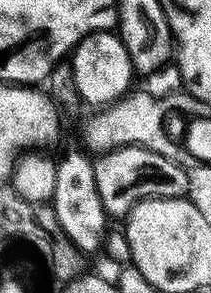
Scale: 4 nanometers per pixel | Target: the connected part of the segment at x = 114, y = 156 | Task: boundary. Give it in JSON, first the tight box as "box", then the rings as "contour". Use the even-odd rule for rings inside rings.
{"box":[93,145,191,218],"contour":[[[121,145],[108,150],[99,158],[95,157],[93,164],[101,203],[112,218],[122,218],[138,201],[147,201],[150,197],[188,196],[187,188],[191,185],[187,178],[188,170],[175,161],[165,159],[165,155],[157,155],[157,151],[149,151],[139,145]]]}

